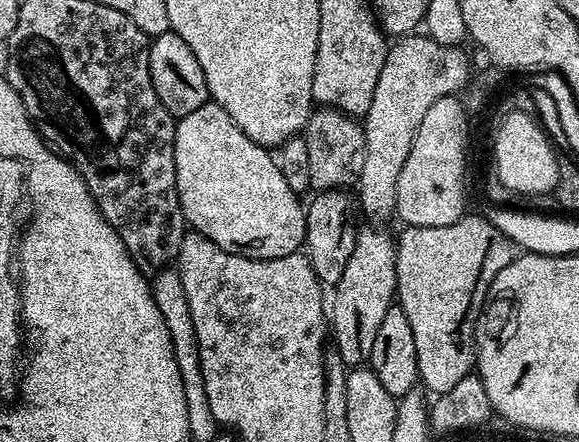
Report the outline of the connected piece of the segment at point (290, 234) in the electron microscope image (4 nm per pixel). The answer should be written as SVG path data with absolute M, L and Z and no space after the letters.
M208 102L193 110L193 114L185 114L178 117L175 125L175 173L177 174L177 190L179 191L179 201L183 211L183 219L194 231L200 232L209 242L221 246L221 250L229 250L238 256L244 256L250 260L276 260L282 256L291 256L294 252L300 251L304 247L306 238L306 218L307 214L304 205L299 205L300 197L293 190L289 190L289 182L285 182L285 174L279 168L276 157L270 156L268 149L264 145L253 142L225 114L225 110L220 104Z

